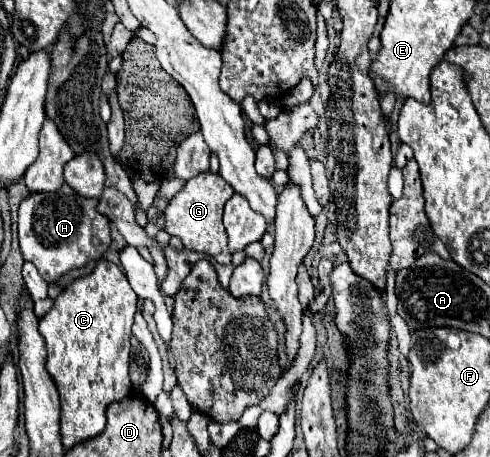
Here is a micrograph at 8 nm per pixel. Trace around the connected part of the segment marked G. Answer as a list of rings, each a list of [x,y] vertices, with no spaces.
[[[211,171],[199,173],[197,177],[189,179],[185,187],[167,205],[165,231],[169,235],[177,235],[187,249],[211,253],[211,257],[215,257],[217,263],[229,265],[231,253],[227,247],[227,233],[221,223],[221,215],[223,215],[223,205],[231,199],[233,193],[235,191],[231,189],[231,185],[219,173],[211,173]]]

